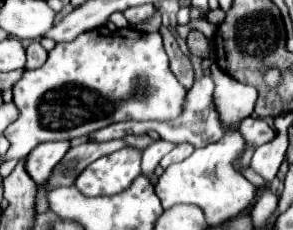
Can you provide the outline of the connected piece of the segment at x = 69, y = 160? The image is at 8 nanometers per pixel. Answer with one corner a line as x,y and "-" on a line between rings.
115,139
115,141
107,141
107,143
83,143
83,145
71,147
65,153
65,157
59,161
59,165
53,169
49,181
39,187
39,195
37,195
37,203
35,203
37,213
45,213
49,209
49,201
47,201
47,193
45,191
73,185
77,175
87,165
91,165
93,161
97,161
99,157
103,157
107,153
123,149
123,147
127,147
127,143
123,139

